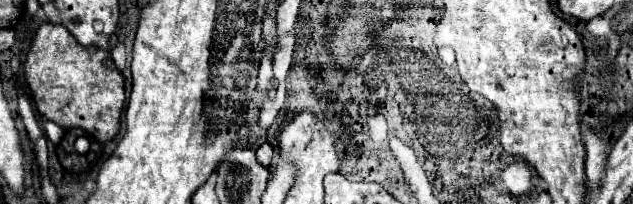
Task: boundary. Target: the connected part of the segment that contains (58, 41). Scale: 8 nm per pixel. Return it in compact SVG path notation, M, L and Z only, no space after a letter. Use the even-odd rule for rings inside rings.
M45 23L37 29L31 41L31 49L25 61L25 79L37 111L59 127L73 129L67 131L57 145L57 157L63 169L79 177L87 177L95 167L99 169L101 163L109 157L107 149L101 143L111 141L119 133L121 109L125 103L123 75L115 67L109 51L81 47L65 27ZM81 129L91 135L91 149L87 155L79 155L75 151L75 139L83 135Z

